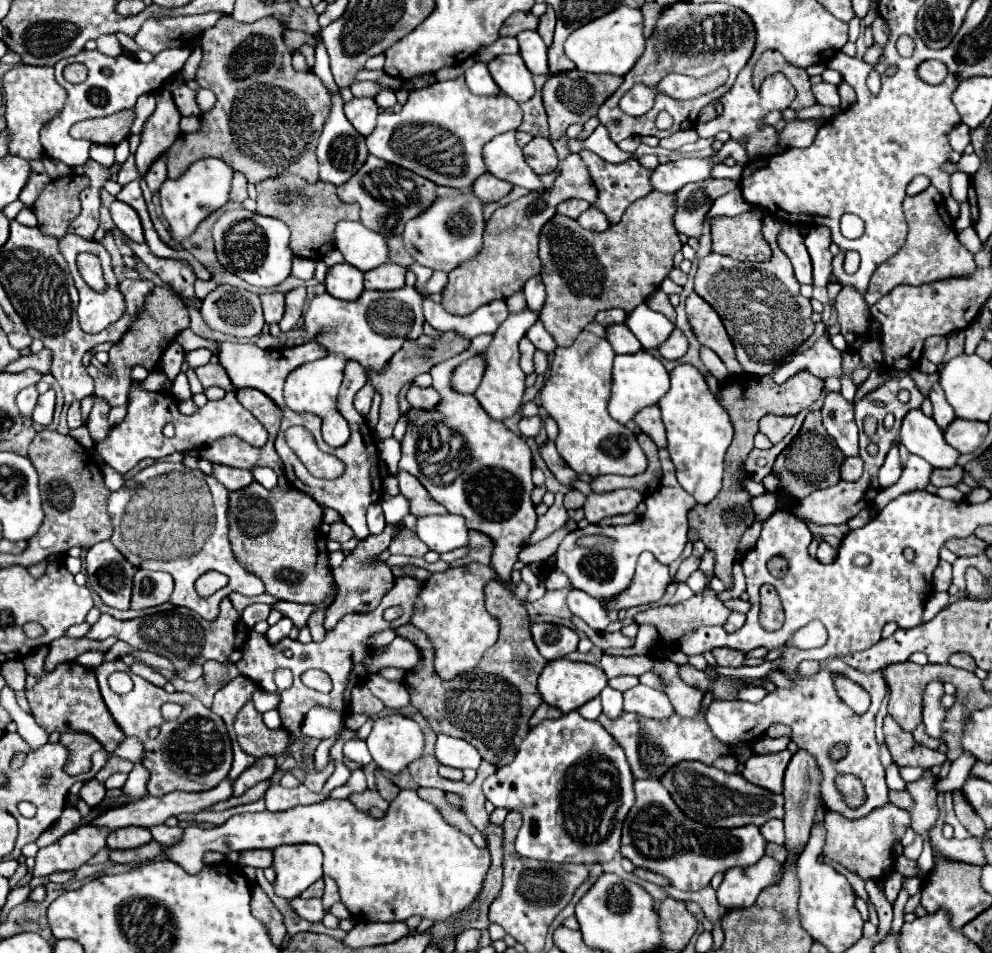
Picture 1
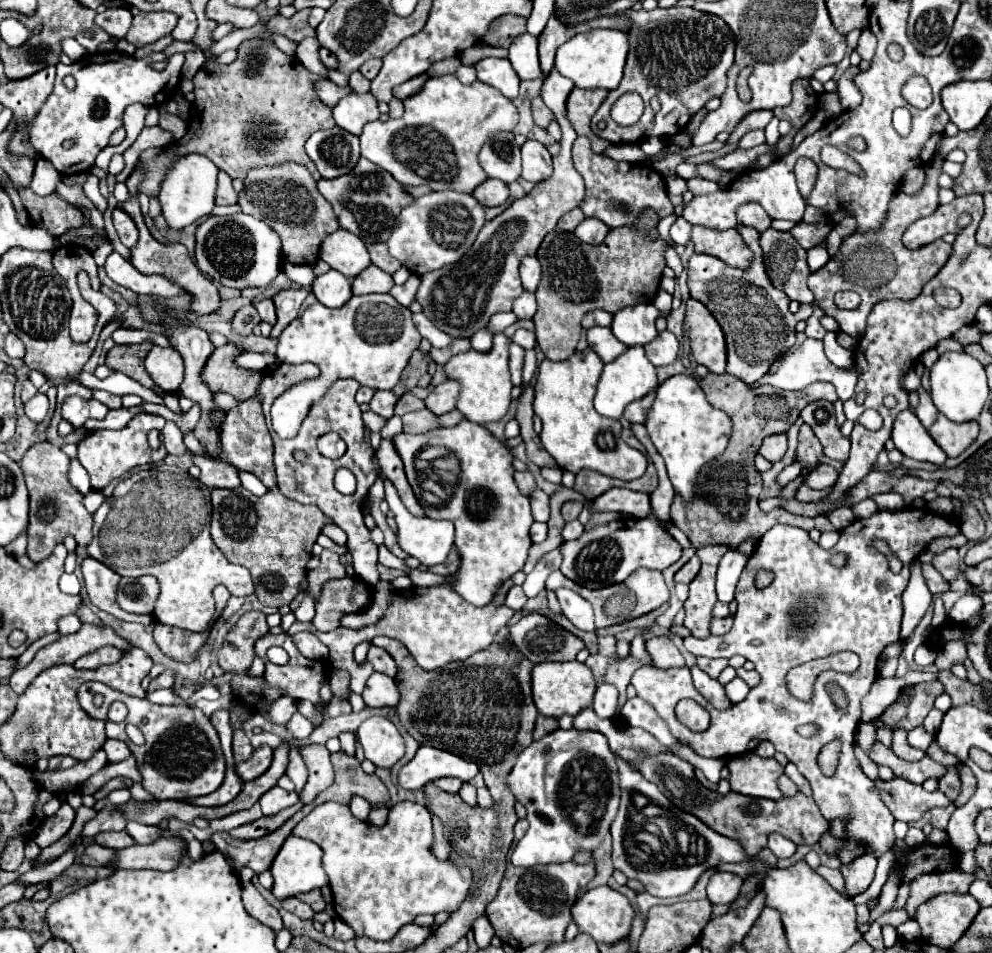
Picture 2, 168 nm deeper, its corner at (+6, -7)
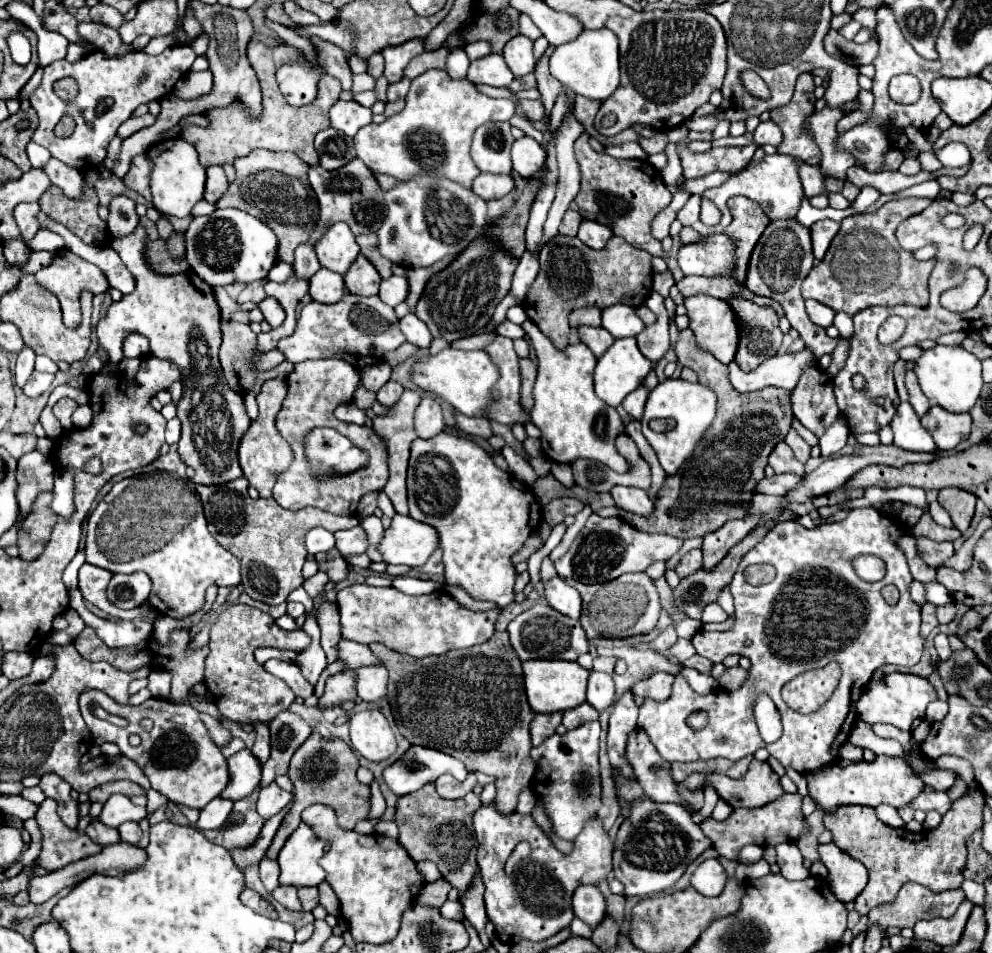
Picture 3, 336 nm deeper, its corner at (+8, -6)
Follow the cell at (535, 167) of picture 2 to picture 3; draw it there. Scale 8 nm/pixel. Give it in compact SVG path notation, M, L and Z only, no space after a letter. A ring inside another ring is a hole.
M524 136L512 146L512 166L522 178L530 178L546 162L544 148L530 136Z

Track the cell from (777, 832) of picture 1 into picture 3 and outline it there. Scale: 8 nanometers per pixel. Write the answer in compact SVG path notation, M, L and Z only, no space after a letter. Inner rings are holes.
M784 842L784 844L776 846L776 854L778 854L780 874L784 878L788 878L788 880L802 880L802 878L810 876L808 868L804 868L804 864L802 864L802 854L800 854L796 844Z

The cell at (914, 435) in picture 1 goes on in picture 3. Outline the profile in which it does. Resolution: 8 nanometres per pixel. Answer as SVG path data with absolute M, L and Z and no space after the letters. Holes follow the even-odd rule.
M900 402L896 416L890 422L894 430L894 444L910 452L932 452L938 450L932 436L920 426L920 418L912 410L910 402Z

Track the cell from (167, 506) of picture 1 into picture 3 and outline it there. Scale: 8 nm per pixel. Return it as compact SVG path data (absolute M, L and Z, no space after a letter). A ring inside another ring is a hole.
M150 472L130 476L112 486L86 522L86 562L112 574L146 572L152 578L150 604L172 618L184 618L204 606L204 592L208 586L238 586L240 562L222 548L206 528L202 502L194 486L186 480L176 480L168 472Z

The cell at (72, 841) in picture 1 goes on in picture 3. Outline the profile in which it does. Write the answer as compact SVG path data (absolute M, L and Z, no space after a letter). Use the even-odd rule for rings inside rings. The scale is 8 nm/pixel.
M114 794L106 804L104 810L100 814L100 822L110 824L112 828L118 828L124 822L140 822L142 818L146 818L146 808L136 806L130 802L130 798L122 796L122 794Z

